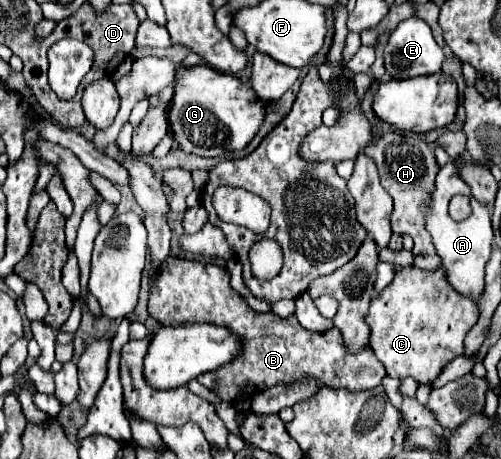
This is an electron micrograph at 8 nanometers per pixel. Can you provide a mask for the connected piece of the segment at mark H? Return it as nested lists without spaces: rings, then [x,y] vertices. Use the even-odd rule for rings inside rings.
[[[389,131],[377,139],[363,151],[367,157],[371,157],[377,165],[381,185],[383,189],[393,197],[393,212],[391,214],[391,230],[400,235],[411,235],[415,241],[413,247],[413,263],[411,267],[423,269],[423,271],[435,271],[439,267],[439,259],[435,253],[435,247],[431,243],[431,235],[425,227],[425,213],[429,211],[429,201],[435,189],[435,177],[439,173],[437,161],[433,151],[423,139],[417,139],[413,135],[405,135],[401,131]]]

